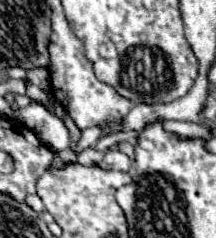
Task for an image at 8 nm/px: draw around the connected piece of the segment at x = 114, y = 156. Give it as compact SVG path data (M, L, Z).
M107 151L105 159L101 161L103 169L117 169L117 171L129 171L131 159L121 151Z

